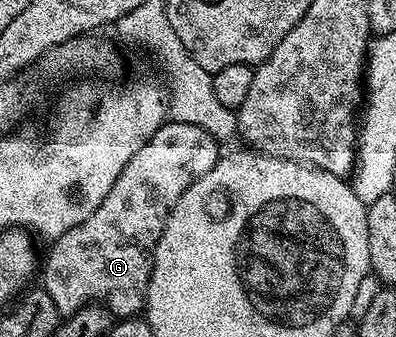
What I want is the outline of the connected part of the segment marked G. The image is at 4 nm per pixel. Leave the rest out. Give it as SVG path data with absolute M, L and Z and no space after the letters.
M169 120L152 136L151 139L134 154L130 163L122 167L118 179L114 179L114 187L110 187L110 195L98 203L98 211L90 215L78 227L66 231L66 235L55 238L48 249L48 258L43 258L42 273L44 281L42 287L50 295L54 307L62 315L71 315L84 308L85 305L98 304L104 306L113 318L132 319L136 313L145 308L148 300L148 284L152 274L152 256L156 250L158 239L166 227L166 219L170 211L182 199L182 195L214 163L222 156L222 149L218 142L200 127L190 123L178 123Z

